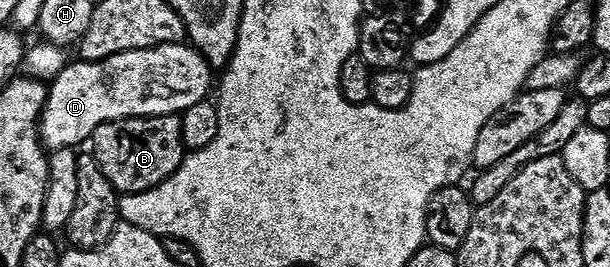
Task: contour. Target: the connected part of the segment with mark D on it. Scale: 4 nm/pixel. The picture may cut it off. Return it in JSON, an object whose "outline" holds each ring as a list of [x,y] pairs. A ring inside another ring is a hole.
{"outline":[[[192,44],[160,45],[154,49],[127,51],[111,55],[102,61],[74,60],[66,64],[58,77],[49,85],[49,98],[41,116],[41,139],[46,150],[77,149],[92,138],[93,132],[112,121],[125,121],[128,117],[172,117],[186,113],[195,103],[203,103],[215,89],[215,70],[203,59]]]}

